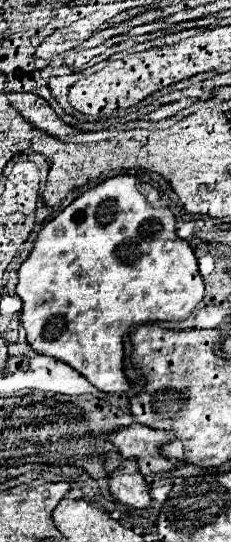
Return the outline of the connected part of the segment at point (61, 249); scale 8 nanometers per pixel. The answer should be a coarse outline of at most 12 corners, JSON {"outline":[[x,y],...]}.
{"outline":[[132,175],[42,227],[18,269],[32,349],[130,391],[124,335],[204,297]]}

